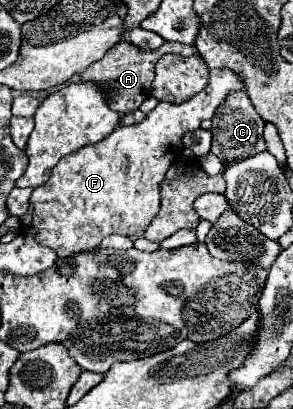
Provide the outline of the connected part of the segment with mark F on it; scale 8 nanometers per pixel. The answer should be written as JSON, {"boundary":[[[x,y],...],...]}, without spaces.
{"boundary":[[[211,70],[209,84],[199,94],[195,94],[191,100],[183,104],[171,104],[171,102],[159,102],[153,112],[145,116],[145,120],[133,124],[133,126],[117,126],[113,134],[109,134],[105,140],[83,146],[81,150],[65,156],[59,160],[55,170],[51,170],[51,176],[45,184],[37,186],[31,194],[31,234],[37,238],[39,244],[55,250],[61,258],[73,256],[77,252],[93,250],[101,244],[101,240],[109,234],[123,234],[129,238],[143,236],[145,228],[153,220],[153,214],[159,210],[159,182],[165,178],[171,160],[175,160],[183,152],[181,136],[189,130],[197,130],[203,120],[213,118],[217,106],[227,98],[229,90],[241,90],[243,80],[233,70]]]}

